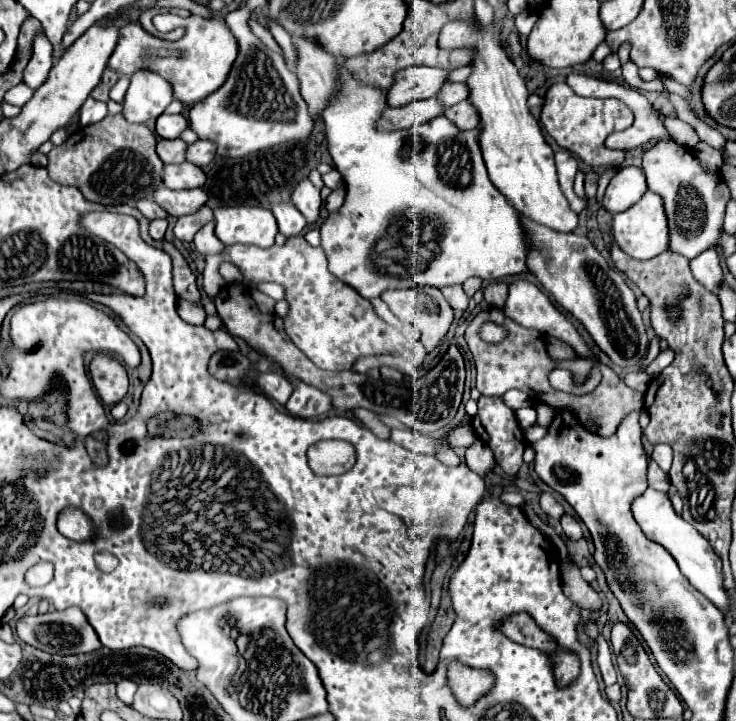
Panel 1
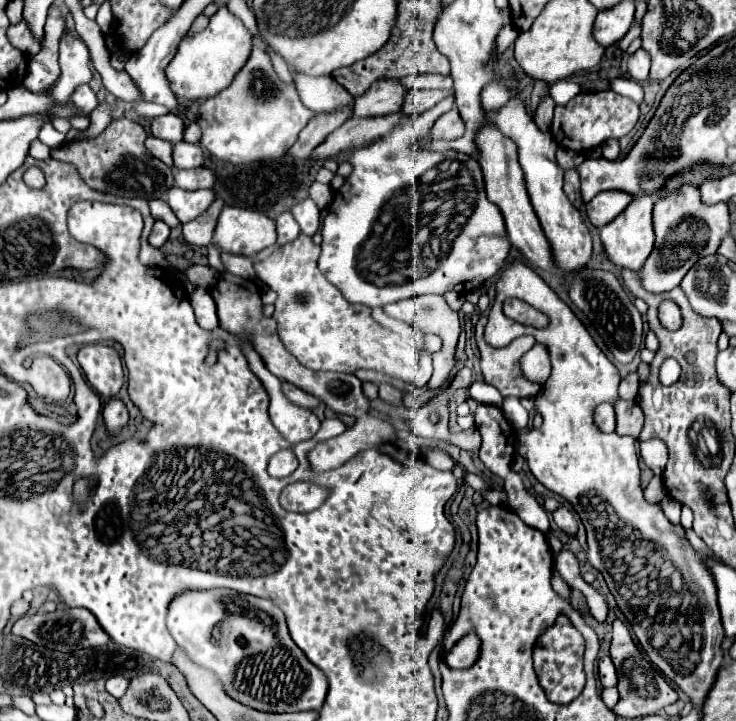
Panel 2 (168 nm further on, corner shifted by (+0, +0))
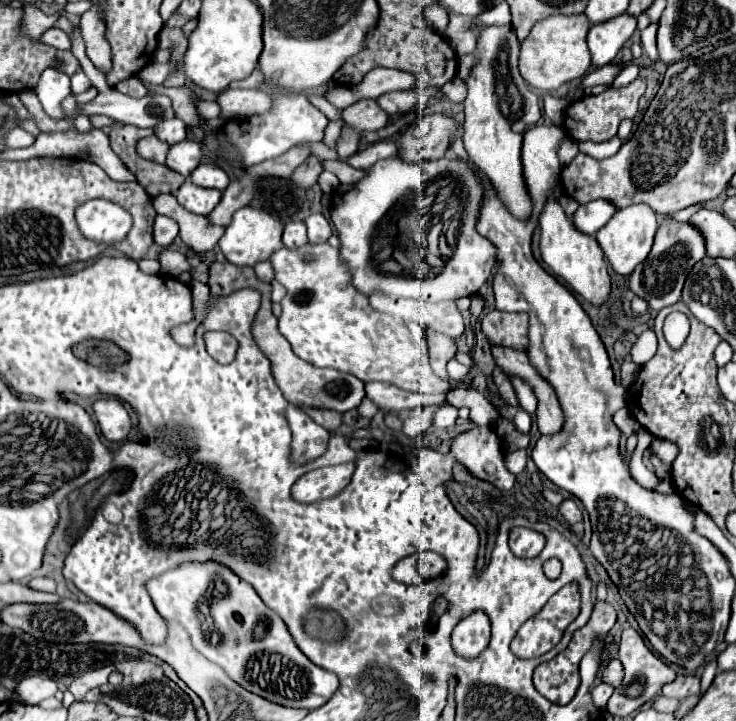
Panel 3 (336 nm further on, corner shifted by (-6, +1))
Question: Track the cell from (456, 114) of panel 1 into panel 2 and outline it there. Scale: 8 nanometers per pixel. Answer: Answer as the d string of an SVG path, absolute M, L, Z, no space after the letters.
M452 107L448 113L440 115L438 121L432 127L432 137L434 139L452 141L452 139L458 139L462 133L464 133L464 121L462 121L456 107Z

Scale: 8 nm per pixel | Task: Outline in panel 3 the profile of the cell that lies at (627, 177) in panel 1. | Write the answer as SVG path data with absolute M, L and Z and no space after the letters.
M594 200L578 206L578 210L572 216L572 224L576 226L576 230L594 236L602 226L606 226L614 212L616 208L608 200Z

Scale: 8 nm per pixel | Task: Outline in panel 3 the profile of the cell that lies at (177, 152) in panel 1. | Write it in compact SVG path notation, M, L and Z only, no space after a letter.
M148 136L144 140L138 140L138 156L146 160L154 160L158 164L164 164L168 152L168 144L158 140L156 136Z

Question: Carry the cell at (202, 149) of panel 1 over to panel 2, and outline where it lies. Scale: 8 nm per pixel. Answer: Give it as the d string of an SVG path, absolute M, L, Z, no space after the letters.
M180 141L174 145L174 169L194 169L204 165L204 149L198 143Z

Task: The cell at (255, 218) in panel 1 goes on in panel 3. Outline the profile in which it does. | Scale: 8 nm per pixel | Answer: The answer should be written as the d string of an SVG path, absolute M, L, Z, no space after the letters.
M240 208L232 222L226 226L226 232L224 236L220 238L218 242L222 254L226 256L228 262L234 262L236 266L256 266L258 262L264 262L264 260L270 260L270 256L282 248L282 224L280 220L272 218L268 212L262 212L262 210L256 210L256 208Z

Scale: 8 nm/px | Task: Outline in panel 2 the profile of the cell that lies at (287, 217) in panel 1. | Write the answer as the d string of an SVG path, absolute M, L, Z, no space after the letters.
M284 211L278 219L276 219L276 231L278 231L278 245L284 245L292 239L296 239L300 235L300 227L294 221L290 211Z

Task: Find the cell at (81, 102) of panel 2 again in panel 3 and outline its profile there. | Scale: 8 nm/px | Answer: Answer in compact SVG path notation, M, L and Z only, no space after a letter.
M80 70L80 72L76 72L74 76L72 76L72 92L74 94L82 94L82 92L86 92L88 88L92 88L92 82L88 80L88 76Z

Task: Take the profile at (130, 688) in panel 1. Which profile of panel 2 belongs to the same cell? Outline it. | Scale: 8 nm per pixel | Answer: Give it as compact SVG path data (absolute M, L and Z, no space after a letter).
M110 677L106 681L106 689L112 693L112 697L120 699L122 693L128 689L128 679L124 679L124 677Z

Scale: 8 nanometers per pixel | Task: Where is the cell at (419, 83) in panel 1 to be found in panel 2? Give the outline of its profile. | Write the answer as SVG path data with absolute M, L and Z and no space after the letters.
M380 79L376 81L362 97L354 99L352 115L356 117L376 117L400 111L404 105L404 97L408 95L408 87L402 79Z

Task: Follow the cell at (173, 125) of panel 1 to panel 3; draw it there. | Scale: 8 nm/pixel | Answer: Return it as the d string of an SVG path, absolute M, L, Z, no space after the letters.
M172 118L172 120L164 120L154 128L156 136L166 142L166 144L178 144L180 140L186 138L186 124L182 124L182 120Z

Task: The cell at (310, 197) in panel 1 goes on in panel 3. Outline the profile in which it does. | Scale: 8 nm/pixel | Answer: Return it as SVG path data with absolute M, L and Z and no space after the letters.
M322 214L308 216L306 218L306 226L308 226L308 240L312 244L324 244L332 236L332 226Z

